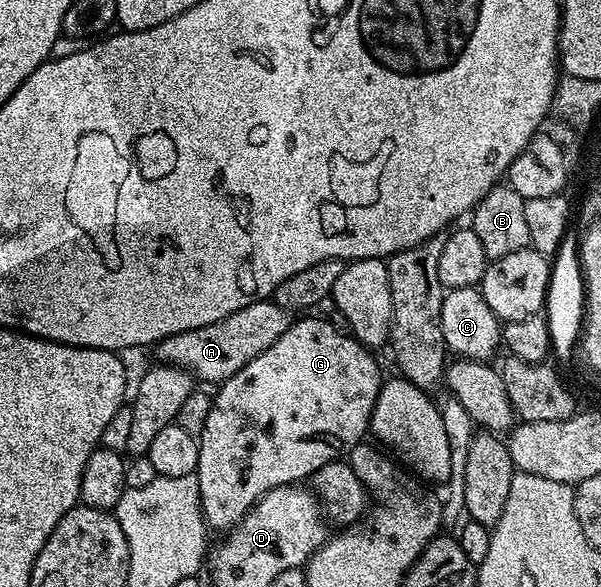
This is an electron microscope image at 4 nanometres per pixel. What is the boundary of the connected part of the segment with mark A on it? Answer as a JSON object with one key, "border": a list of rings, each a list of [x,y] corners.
{"border":[[[273,300],[254,302],[229,316],[217,320],[217,324],[205,324],[205,328],[193,328],[189,332],[177,332],[162,338],[154,347],[158,361],[180,366],[192,379],[222,384],[232,378],[238,370],[245,368],[249,360],[261,356],[269,344],[277,344],[293,321],[292,311],[281,308]]]}

